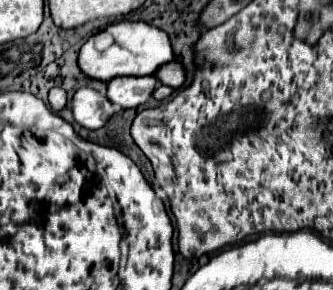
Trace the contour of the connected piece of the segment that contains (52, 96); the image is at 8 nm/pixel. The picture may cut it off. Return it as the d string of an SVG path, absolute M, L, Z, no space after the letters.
M52 88L48 92L48 102L54 112L60 112L66 106L66 92L62 88Z

